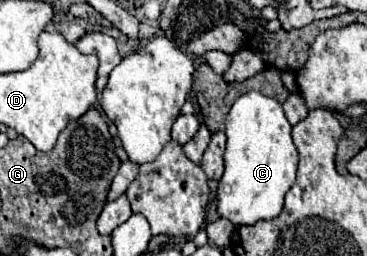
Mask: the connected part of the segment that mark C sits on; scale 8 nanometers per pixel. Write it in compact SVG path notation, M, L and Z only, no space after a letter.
M251 90L239 96L225 120L225 174L219 180L217 212L235 226L271 220L283 208L283 196L295 184L299 152L291 138L291 124L277 98Z

